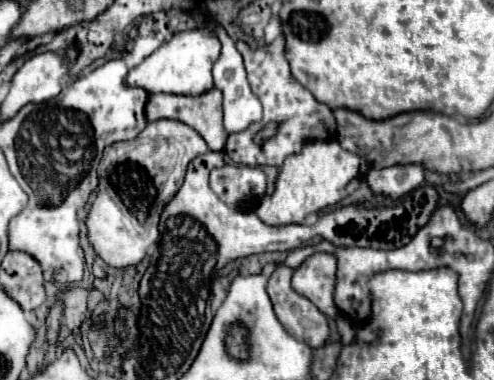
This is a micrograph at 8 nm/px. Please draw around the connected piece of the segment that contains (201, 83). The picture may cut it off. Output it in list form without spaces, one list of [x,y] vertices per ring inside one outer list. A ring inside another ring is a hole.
[[[181,31],[171,41],[163,43],[151,53],[141,65],[133,67],[127,75],[127,85],[143,87],[149,93],[179,93],[179,95],[201,95],[213,87],[211,67],[221,55],[221,41],[209,31]]]

